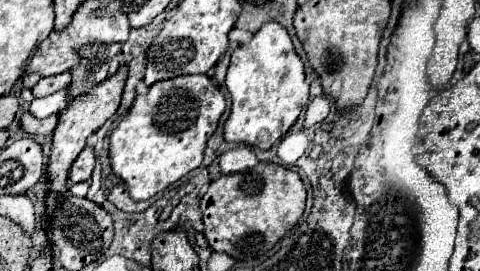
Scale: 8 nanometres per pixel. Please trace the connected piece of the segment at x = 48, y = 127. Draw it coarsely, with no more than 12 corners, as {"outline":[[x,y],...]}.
{"outline":[[22,114],[22,130],[30,136],[54,132],[54,116],[38,120]]}

